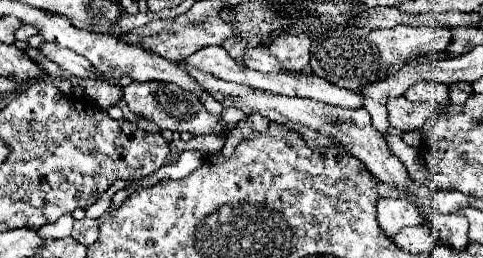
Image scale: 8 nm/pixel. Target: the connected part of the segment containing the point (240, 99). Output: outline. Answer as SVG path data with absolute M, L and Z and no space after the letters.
M179 62L177 64L183 72L187 72L193 80L197 80L201 84L201 88L205 92L209 92L217 102L221 102L223 106L231 106L231 108L237 108L241 110L243 114L261 114L265 116L269 122L275 122L279 126L283 126L285 130L291 130L291 132L297 132L307 144L309 148L319 148L319 146L341 146L347 154L359 158L367 168L369 172L373 172L373 176L377 180L381 180L383 184L399 190L413 206L417 206L421 218L423 218L423 224L425 226L431 226L429 222L429 216L427 216L427 208L425 206L419 206L415 194L409 190L409 184L411 184L411 178L407 174L407 168L391 154L383 134L379 130L373 128L371 124L371 116L365 108L341 108L341 106L333 106L333 104L323 104L323 102L317 102L317 100L309 100L309 98L285 98L281 94L273 94L271 92L263 90L255 90L251 86L245 86L245 84L238 84L235 82L225 82L225 80L219 80L215 78L213 74L207 74L207 72L201 72L197 70L195 66L187 64L187 62Z

